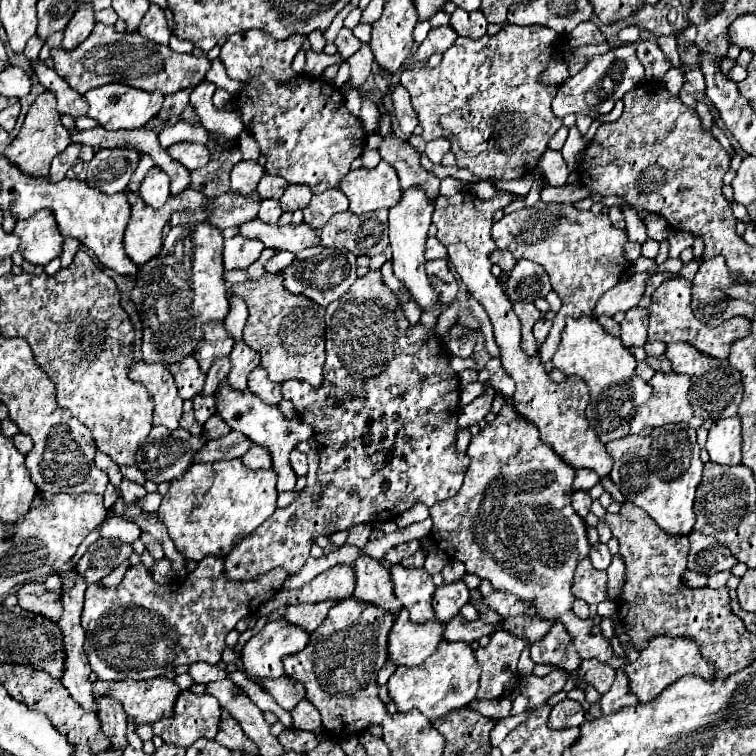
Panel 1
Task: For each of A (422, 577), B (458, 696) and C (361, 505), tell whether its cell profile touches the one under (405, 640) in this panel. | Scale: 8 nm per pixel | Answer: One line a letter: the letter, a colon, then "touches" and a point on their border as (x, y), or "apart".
A: touches (414, 621)
B: touches (422, 661)
C: apart

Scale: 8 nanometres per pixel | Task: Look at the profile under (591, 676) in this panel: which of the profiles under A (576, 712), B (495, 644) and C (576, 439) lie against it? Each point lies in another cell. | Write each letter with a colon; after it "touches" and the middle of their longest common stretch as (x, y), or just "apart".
A: apart
B: apart
C: apart

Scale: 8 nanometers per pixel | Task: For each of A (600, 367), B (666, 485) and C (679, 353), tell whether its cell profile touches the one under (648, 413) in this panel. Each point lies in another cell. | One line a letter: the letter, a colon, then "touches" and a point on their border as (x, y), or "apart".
A: touches (640, 405)
B: touches (670, 424)
C: touches (688, 389)

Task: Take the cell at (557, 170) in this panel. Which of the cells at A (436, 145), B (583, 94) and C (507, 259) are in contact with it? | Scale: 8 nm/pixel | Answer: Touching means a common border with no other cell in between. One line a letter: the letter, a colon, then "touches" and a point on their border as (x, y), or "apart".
A: apart
B: apart
C: apart

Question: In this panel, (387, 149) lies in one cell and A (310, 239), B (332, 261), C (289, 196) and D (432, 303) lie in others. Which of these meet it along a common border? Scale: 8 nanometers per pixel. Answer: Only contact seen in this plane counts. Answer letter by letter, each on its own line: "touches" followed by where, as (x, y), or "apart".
A: apart
B: apart
C: apart
D: touches (422, 188)

